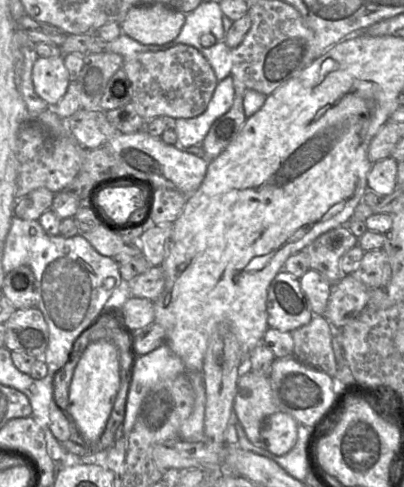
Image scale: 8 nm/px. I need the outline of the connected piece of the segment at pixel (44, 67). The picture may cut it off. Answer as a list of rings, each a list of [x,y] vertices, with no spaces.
[[[63,56],[38,57],[33,65],[32,81],[35,92],[49,106],[55,106],[70,83]]]

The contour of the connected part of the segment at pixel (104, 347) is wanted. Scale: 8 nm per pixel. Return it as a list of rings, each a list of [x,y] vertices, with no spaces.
[[[108,340],[90,343],[83,352],[73,373],[69,387],[68,412],[83,440],[96,446],[105,430],[120,387],[119,352]]]

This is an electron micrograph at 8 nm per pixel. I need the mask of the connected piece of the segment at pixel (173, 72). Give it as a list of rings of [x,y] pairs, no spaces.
[[[186,44],[125,57],[121,68],[132,84],[131,103],[146,122],[161,116],[175,119],[199,116],[206,110],[219,82],[203,54]]]

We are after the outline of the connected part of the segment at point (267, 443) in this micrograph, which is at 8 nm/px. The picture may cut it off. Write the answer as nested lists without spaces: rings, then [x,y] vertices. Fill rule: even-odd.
[[[277,411],[267,417],[261,426],[263,448],[282,456],[293,449],[298,438],[299,423],[288,413]]]

